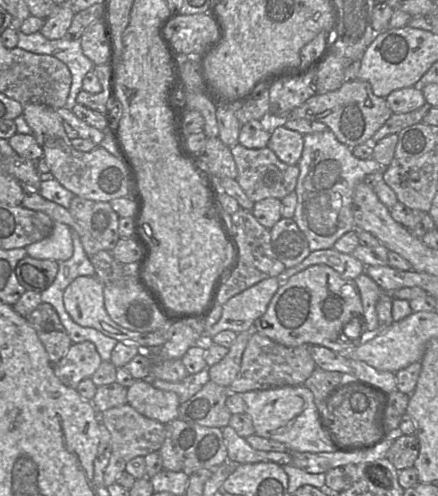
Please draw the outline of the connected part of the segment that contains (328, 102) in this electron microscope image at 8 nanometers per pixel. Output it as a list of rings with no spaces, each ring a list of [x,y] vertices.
[[[364,80],[347,81],[335,91],[315,94],[286,116],[268,115],[272,127],[284,126],[287,120],[307,119],[324,123],[342,144],[353,148],[369,142],[379,128],[393,114],[385,98],[375,96],[369,82]]]

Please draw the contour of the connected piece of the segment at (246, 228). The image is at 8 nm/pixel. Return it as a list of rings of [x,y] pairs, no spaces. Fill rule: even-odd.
[[[240,209],[232,215],[225,211],[223,211],[223,214],[234,235],[238,252],[237,261],[230,268],[228,276],[221,284],[217,294],[216,302],[221,305],[224,305],[231,297],[264,279],[277,277],[286,269],[286,266],[277,259],[272,249],[270,230],[262,226],[251,211]]]

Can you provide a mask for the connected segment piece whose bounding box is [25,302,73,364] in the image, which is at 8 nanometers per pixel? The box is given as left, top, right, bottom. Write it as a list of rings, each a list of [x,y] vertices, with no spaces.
[[[42,302],[25,319],[35,330],[51,363],[60,361],[67,354],[73,342],[52,305]]]

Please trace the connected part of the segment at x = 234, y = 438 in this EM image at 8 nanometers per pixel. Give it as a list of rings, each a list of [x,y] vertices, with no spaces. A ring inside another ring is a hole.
[[[231,426],[221,429],[227,448],[228,459],[235,463],[268,462],[279,465],[292,464],[291,455],[288,452],[267,452],[251,447],[245,438],[239,436]]]

